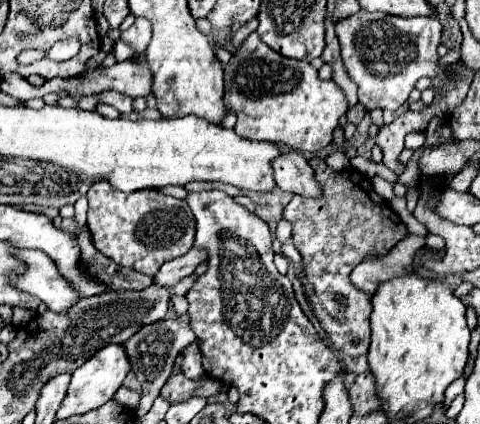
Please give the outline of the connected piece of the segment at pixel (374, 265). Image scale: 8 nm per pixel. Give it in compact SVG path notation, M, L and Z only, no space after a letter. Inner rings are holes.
M408 233L390 253L382 259L368 259L356 265L350 273L350 281L360 289L372 295L376 291L378 281L388 281L412 271L412 261L418 249L426 247L424 235Z

